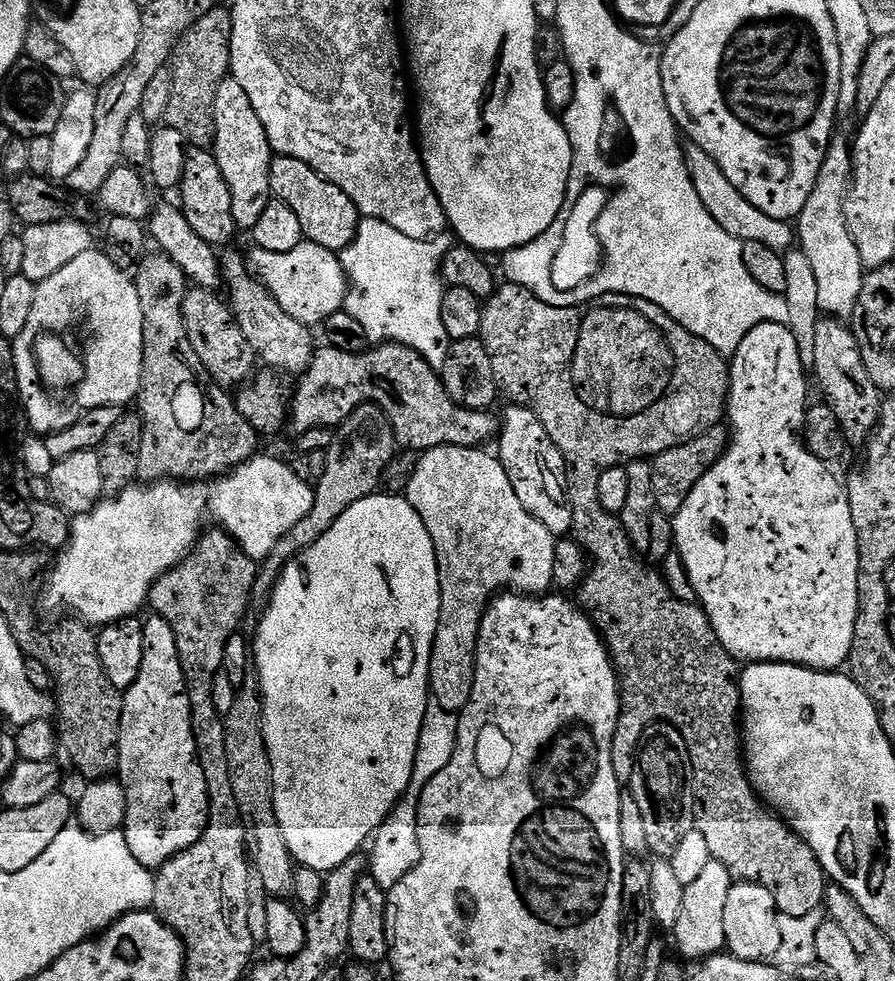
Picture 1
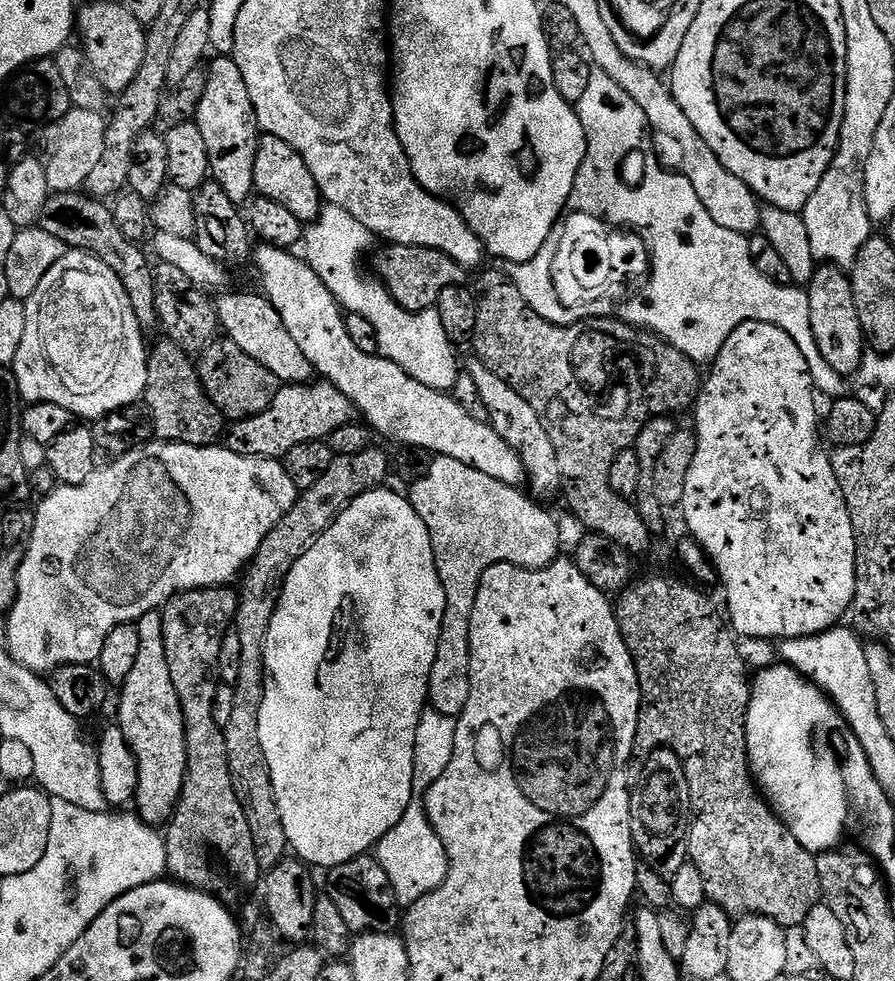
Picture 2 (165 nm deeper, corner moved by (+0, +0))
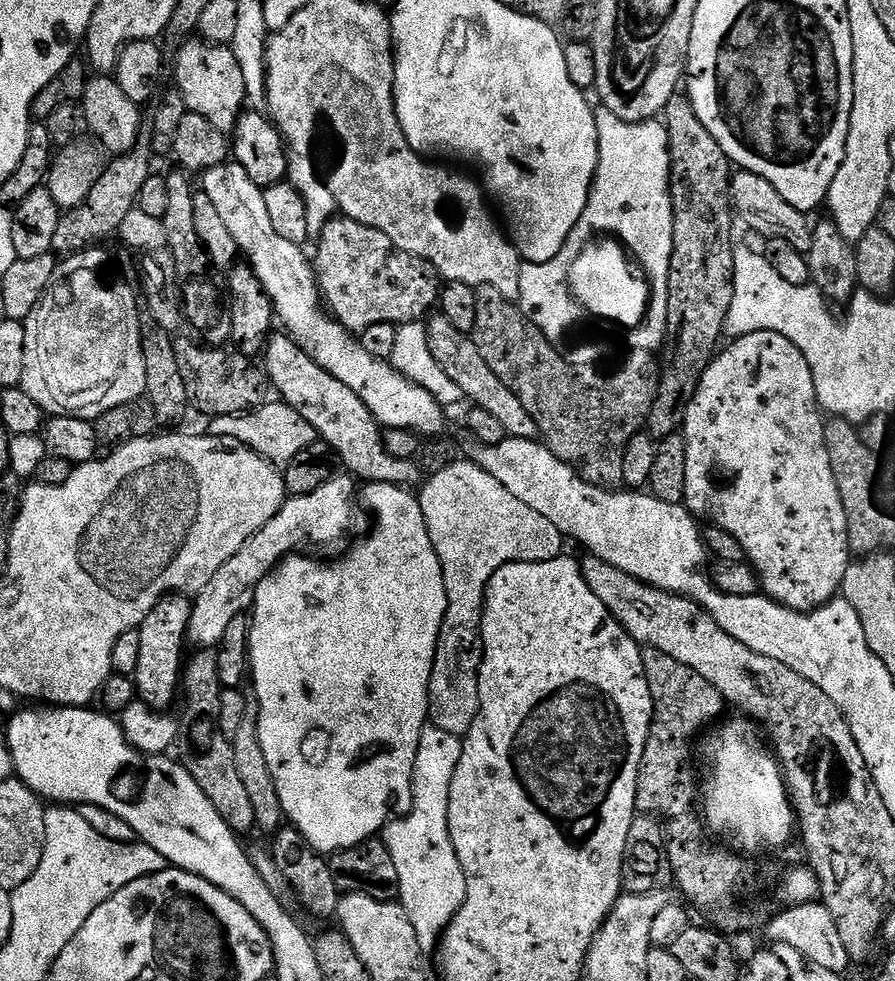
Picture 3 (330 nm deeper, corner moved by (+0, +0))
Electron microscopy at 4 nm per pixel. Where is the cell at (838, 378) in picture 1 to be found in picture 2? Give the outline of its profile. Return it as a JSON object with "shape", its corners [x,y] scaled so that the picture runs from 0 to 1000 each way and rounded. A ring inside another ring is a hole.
{"shape":[[[917,268],[901,297],[905,308],[905,332],[909,336],[909,349],[914,349],[914,357],[918,357],[918,365],[944,385],[951,384],[951,379],[952,382],[960,380],[968,362],[968,344],[959,324],[959,312],[954,312],[949,278],[933,269]]]}

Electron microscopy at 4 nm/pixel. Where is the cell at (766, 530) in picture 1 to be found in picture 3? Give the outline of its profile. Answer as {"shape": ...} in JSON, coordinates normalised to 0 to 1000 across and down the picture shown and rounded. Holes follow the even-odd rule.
{"shape":[[[839,338],[832,343],[823,343],[817,348],[813,356],[797,363],[791,375],[780,389],[780,398],[769,411],[762,443],[766,455],[766,504],[764,514],[774,526],[791,534],[800,534],[811,544],[820,544],[831,562],[835,574],[845,581],[849,588],[853,607],[868,612],[874,618],[886,620],[888,624],[906,624],[925,615],[939,603],[941,589],[950,574],[947,557],[947,529],[941,516],[941,508],[936,499],[936,491],[932,487],[932,479],[927,475],[927,463],[921,450],[921,428],[917,417],[912,410],[909,383],[905,381],[905,373],[901,373],[901,365],[896,365],[896,357],[883,349],[883,345],[874,345],[868,338]]]}

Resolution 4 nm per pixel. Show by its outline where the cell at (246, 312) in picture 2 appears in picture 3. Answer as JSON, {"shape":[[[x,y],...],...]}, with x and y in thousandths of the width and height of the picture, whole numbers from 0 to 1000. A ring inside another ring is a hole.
{"shape":[[[321,340],[301,341],[293,360],[293,378],[312,407],[322,412],[346,434],[351,434],[354,445],[375,460],[375,468],[384,473],[399,490],[413,493],[445,493],[448,495],[468,494],[472,489],[469,474],[464,468],[442,467],[431,459],[428,453],[427,433],[409,418],[409,410],[391,398],[391,393],[378,389],[373,381],[360,377],[331,352],[331,348]]]}

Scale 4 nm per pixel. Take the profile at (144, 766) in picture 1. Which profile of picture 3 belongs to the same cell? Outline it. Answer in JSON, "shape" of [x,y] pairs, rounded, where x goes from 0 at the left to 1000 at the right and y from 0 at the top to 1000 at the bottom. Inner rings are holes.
{"shape":[[[189,606],[180,608],[178,614],[163,626],[163,630],[154,641],[159,650],[159,663],[154,667],[154,683],[150,690],[152,694],[152,708],[162,718],[173,724],[188,724],[191,718],[199,714],[199,702],[203,697],[203,676],[208,671],[208,649],[210,647],[210,635],[213,632],[216,613],[206,606]]]}

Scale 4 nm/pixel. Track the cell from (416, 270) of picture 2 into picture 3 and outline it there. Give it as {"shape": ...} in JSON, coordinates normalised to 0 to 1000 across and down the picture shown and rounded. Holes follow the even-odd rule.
{"shape":[[[380,218],[363,228],[352,249],[351,276],[361,309],[373,325],[390,338],[403,340],[419,329],[458,330],[477,323],[488,313],[494,293],[492,278],[479,265],[441,253],[427,234],[404,230],[404,226],[396,226],[390,220]]]}

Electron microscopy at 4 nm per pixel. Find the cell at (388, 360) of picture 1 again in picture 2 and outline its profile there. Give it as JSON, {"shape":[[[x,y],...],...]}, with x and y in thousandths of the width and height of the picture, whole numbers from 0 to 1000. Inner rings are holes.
{"shape":[[[365,389],[320,391],[314,393],[306,410],[302,410],[302,414],[293,418],[293,422],[263,429],[254,437],[253,455],[261,463],[313,469],[320,463],[324,463],[328,455],[337,455],[337,451],[362,449],[371,439],[387,434],[394,424],[396,417],[392,409],[372,391]]]}

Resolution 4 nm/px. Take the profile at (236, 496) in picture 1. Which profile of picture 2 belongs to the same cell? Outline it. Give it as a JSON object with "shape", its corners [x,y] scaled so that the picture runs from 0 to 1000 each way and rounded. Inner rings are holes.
{"shape":[[[166,451],[156,454],[156,456],[143,461],[139,465],[128,466],[121,474],[108,476],[107,480],[101,483],[101,487],[96,487],[96,491],[92,491],[87,495],[78,495],[73,493],[64,495],[55,506],[48,507],[44,511],[45,519],[39,519],[40,531],[37,534],[37,546],[32,552],[31,564],[28,571],[23,575],[22,584],[19,589],[19,606],[18,612],[12,620],[8,621],[9,637],[7,643],[9,646],[9,666],[18,672],[25,679],[29,679],[35,685],[41,687],[57,687],[63,681],[68,681],[70,677],[102,677],[106,678],[111,674],[114,667],[114,659],[118,654],[118,650],[123,646],[123,642],[127,642],[127,638],[136,638],[137,636],[146,636],[160,630],[165,624],[172,624],[182,621],[189,612],[196,610],[204,603],[222,603],[226,599],[245,599],[255,597],[260,594],[259,590],[267,588],[269,584],[276,580],[282,571],[288,565],[288,561],[293,557],[293,552],[297,548],[297,544],[302,544],[302,540],[306,540],[306,536],[311,536],[311,532],[315,532],[315,528],[320,528],[320,524],[331,515],[333,509],[333,499],[328,495],[328,491],[324,487],[324,483],[320,483],[316,472],[313,469],[298,469],[292,465],[272,465],[270,463],[261,463],[254,455],[212,455],[211,453],[194,453],[191,451]]]}

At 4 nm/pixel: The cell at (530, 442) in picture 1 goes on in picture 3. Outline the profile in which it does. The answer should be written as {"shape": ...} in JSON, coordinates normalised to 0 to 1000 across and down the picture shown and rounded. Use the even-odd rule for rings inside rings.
{"shape":[[[491,320],[479,321],[476,333],[480,361],[485,361],[485,369],[489,369],[494,377],[498,377],[498,382],[514,394],[520,406],[528,408],[526,411],[531,415],[543,418],[543,422],[549,422],[551,426],[556,426],[556,430],[561,430],[564,445],[573,444],[584,449],[602,445],[603,439],[597,426],[588,422],[588,414],[579,410],[579,402],[574,402],[574,398],[570,398],[570,393],[565,393],[565,389],[561,389],[561,385],[556,385],[556,381],[547,377],[547,373],[543,373],[543,365],[534,361],[534,353],[526,341],[507,336],[507,332],[503,332],[503,324]]]}

